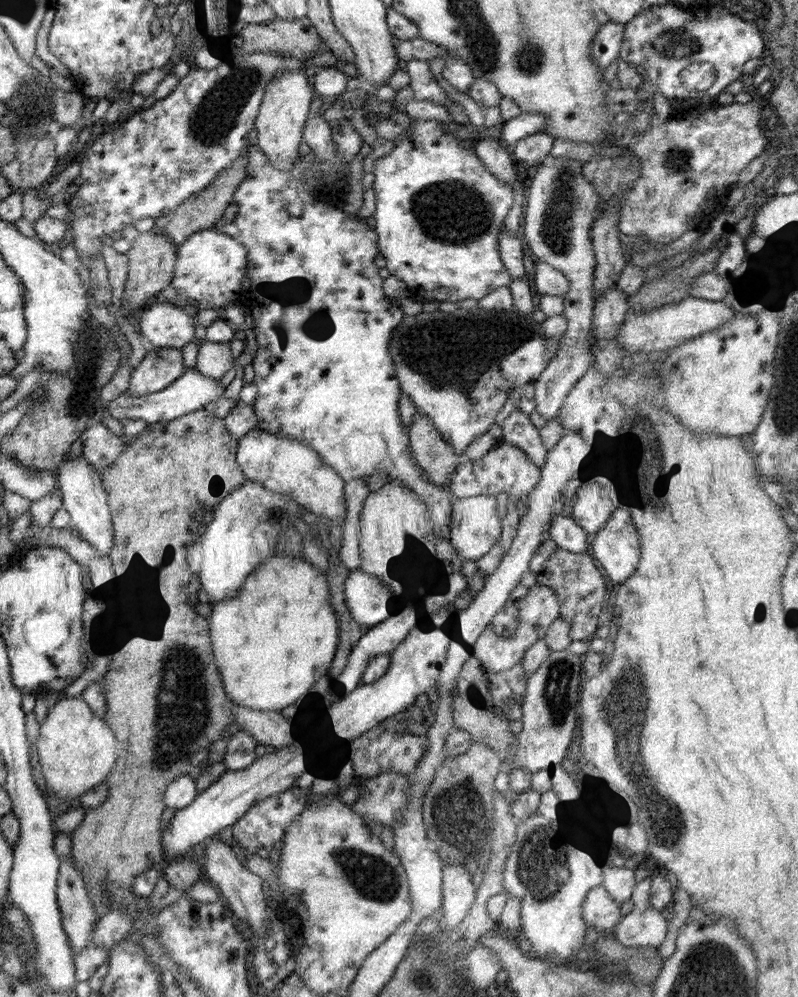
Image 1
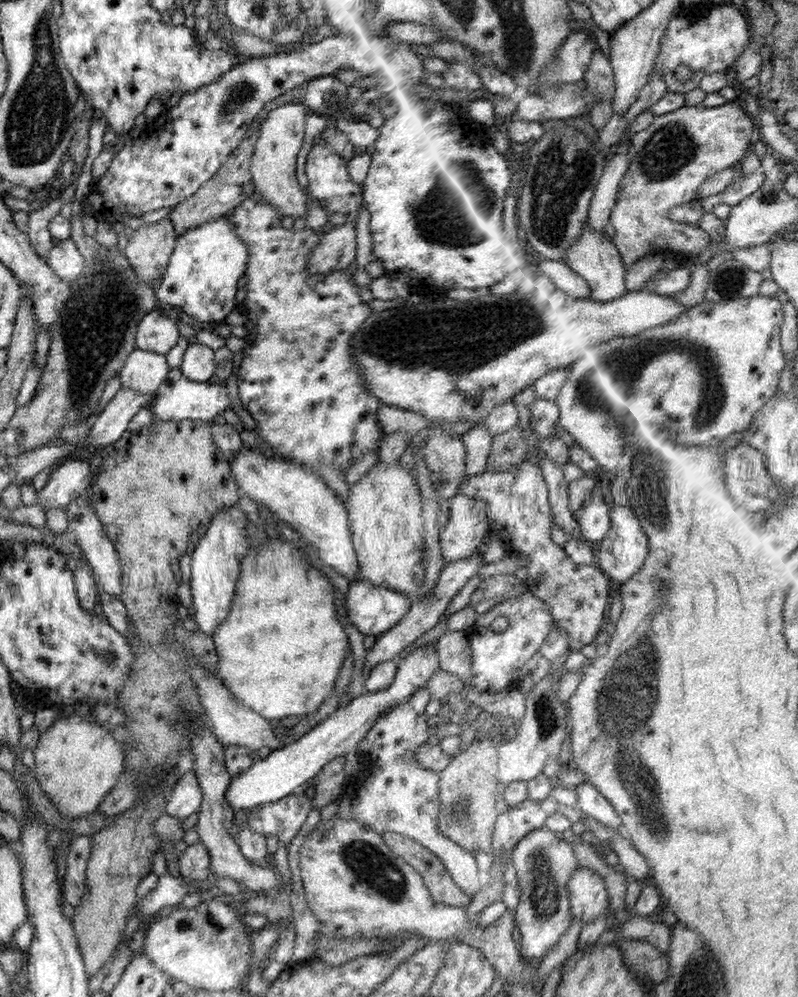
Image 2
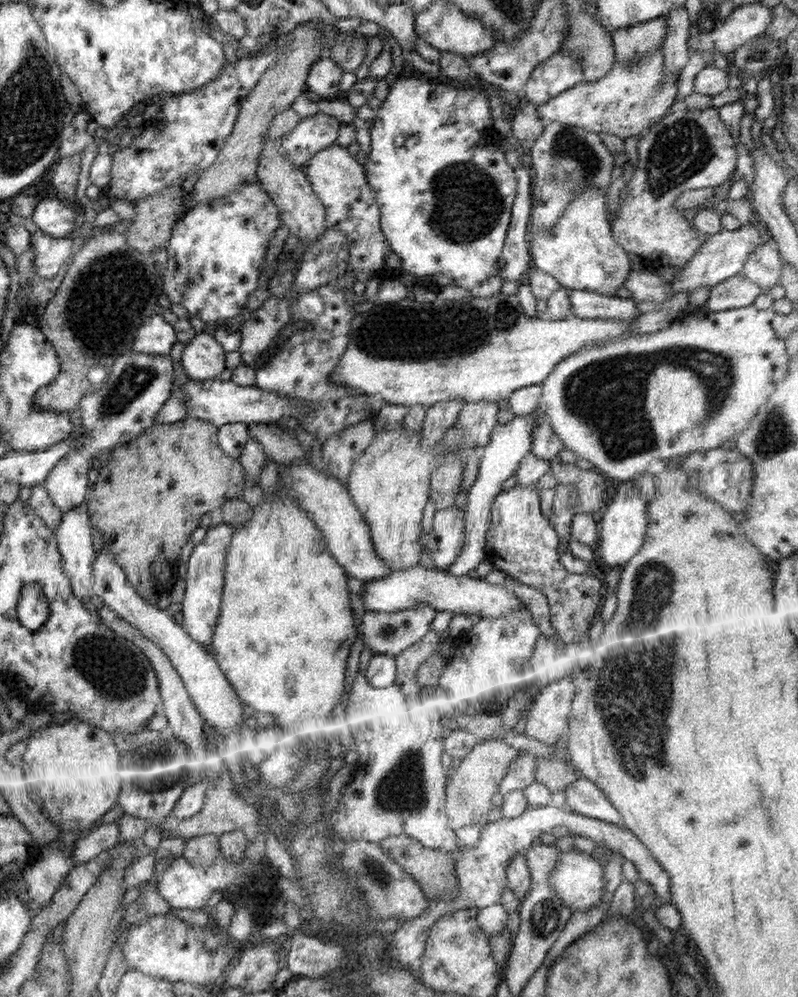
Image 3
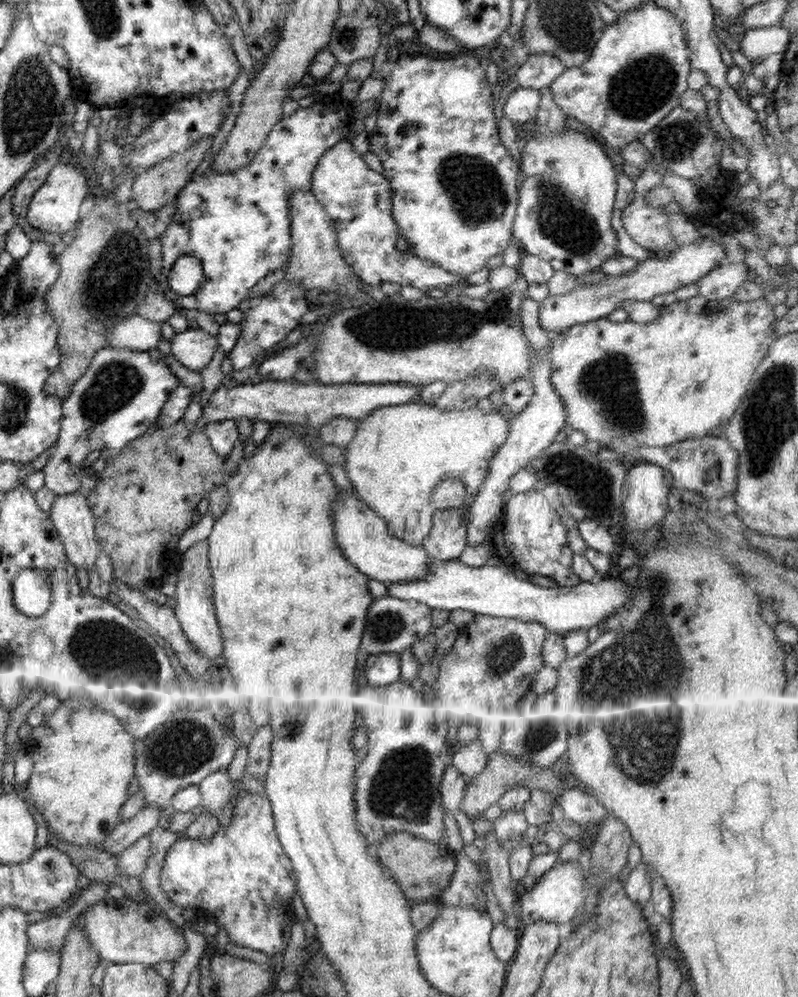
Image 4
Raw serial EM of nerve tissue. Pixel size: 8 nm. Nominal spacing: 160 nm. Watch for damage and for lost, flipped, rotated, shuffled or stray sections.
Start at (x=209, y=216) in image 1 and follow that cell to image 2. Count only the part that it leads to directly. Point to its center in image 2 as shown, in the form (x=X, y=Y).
(x=220, y=195)

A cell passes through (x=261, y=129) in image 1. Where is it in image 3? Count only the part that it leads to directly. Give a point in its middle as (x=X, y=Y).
(x=288, y=185)

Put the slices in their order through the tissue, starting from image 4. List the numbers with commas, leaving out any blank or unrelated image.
4, 3, 2, 1

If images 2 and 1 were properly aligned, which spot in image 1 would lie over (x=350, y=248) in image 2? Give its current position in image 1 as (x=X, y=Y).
(x=362, y=242)

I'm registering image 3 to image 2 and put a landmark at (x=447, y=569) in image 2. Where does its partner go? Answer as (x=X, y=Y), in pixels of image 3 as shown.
(x=444, y=568)

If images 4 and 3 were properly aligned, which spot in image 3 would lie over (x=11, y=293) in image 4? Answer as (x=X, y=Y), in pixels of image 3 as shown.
(x=16, y=298)

